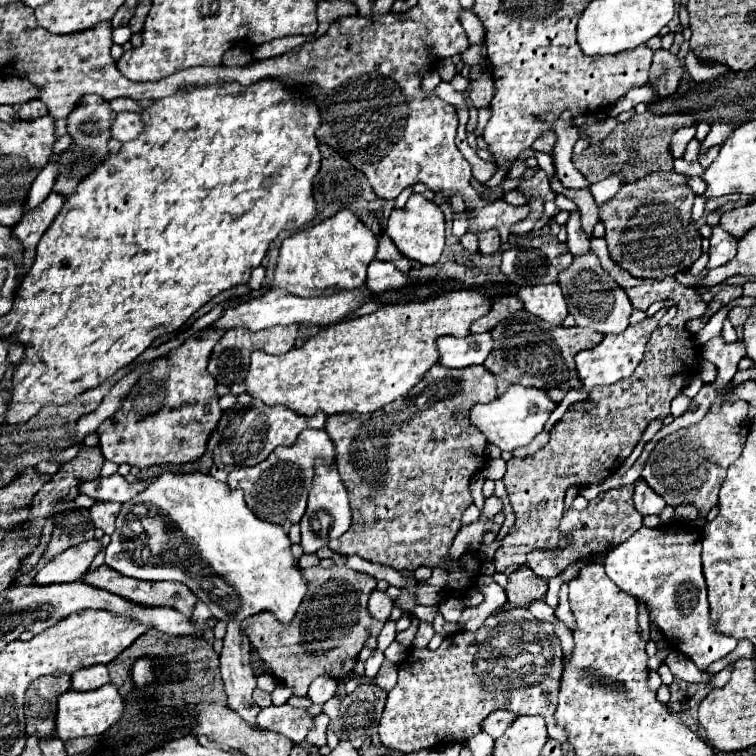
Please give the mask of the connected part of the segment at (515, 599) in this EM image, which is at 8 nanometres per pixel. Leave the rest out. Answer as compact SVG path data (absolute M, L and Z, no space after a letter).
M521 566L521 568L517 568L515 572L509 574L509 582L507 582L505 592L507 592L509 604L527 606L533 600L545 598L547 580L543 580L541 576L531 572L531 568Z

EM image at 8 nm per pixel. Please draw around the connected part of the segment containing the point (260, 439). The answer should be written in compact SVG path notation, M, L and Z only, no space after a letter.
M251 402L249 406L243 408L229 408L223 412L217 424L221 460L235 468L255 466L263 462L277 446L291 446L305 428L323 428L325 420L327 416L321 410L313 416L301 416L289 408L283 406L269 408L267 404L261 402Z

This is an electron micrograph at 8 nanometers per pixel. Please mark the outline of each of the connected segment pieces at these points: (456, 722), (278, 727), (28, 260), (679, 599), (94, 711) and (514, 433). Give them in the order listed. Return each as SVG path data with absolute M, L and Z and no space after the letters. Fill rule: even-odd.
M505 604L501 608L501 612L497 612L493 618L487 618L487 624L479 630L479 632L455 632L453 636L445 636L441 646L437 650L429 650L429 648L417 648L417 646L411 646L409 652L407 652L407 658L399 664L399 682L397 686L387 694L387 704L385 704L385 710L383 710L383 716L379 720L379 738L381 738L381 744L389 750L397 750L397 752L403 752L403 754L411 754L411 752L419 752L423 748L441 748L441 746L449 746L449 744L463 744L471 734L477 734L481 732L479 724L481 720L489 714L489 712L495 712L495 710L509 710L513 714L539 714L547 720L547 732L550 738L553 738L561 743L565 743L567 734L555 724L555 718L553 718L553 712L555 712L555 702L553 702L553 694L555 694L555 684L559 680L559 672L561 672L561 658L563 658L563 652L561 652L561 646L559 646L559 640L557 636L553 634L553 626L549 622L543 622L543 620L527 620L527 612L525 610L515 610L511 608L509 604Z
M289 704L267 706L257 714L257 726L279 732L295 744L301 744L307 730L311 728L311 716L307 716L305 708L291 708Z
M51 192L47 196L45 202L41 202L39 206L35 208L29 208L21 222L13 228L15 236L19 236L19 240L23 240L23 246L27 248L27 256L23 260L25 268L23 268L23 274L31 268L33 260L35 260L35 254L37 254L37 244L43 236L43 232L49 228L49 224L55 220L55 216L59 214L61 206L63 206L63 200L65 196L63 194L57 194L57 192Z
M659 526L651 530L637 530L629 540L623 544L615 546L611 552L607 552L605 560L605 572L615 584L623 590L629 592L633 598L643 600L649 608L649 618L655 626L659 626L663 638L679 652L687 654L699 670L707 670L709 664L715 660L721 660L727 656L737 640L733 636L721 634L711 620L709 614L709 602L707 602L707 588L705 588L705 578L701 572L701 532L685 532L677 530L675 526Z
M105 684L99 690L91 692L77 692L67 690L57 698L57 714L55 714L55 736L63 742L83 738L83 736L97 736L103 734L109 726L113 726L123 712L123 698L119 696L113 684Z
M511 384L503 394L499 394L489 404L475 404L471 408L471 424L503 452L513 452L515 448L527 446L545 426L549 414L555 410L555 402L541 388L525 388L521 384Z

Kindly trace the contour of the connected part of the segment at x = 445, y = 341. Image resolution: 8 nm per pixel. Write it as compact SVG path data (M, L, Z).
M489 332L469 334L465 338L441 336L435 340L439 358L437 364L447 368L467 368L473 364L483 364L487 354L493 348L493 340Z

